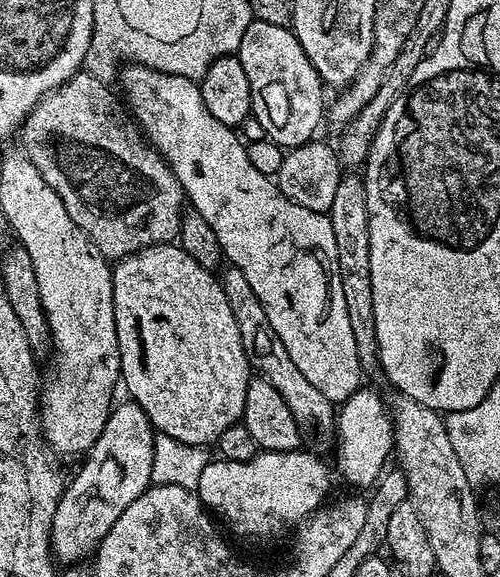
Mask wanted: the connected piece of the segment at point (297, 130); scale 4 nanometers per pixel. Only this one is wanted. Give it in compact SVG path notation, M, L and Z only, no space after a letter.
M254 19L243 33L243 42L239 42L235 55L251 86L251 114L259 118L266 137L281 150L303 149L318 135L321 116L323 120L326 115L327 88L307 54L303 54L303 46L292 27L273 26Z

